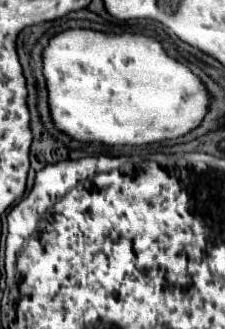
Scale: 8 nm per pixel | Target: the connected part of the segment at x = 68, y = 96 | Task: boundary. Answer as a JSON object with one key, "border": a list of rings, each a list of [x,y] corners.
{"border":[[[83,28],[65,30],[53,36],[45,48],[43,68],[57,128],[85,142],[141,146],[177,138],[201,124],[209,104],[209,94],[201,80],[187,66],[167,56],[155,38],[141,34],[103,34]]]}

